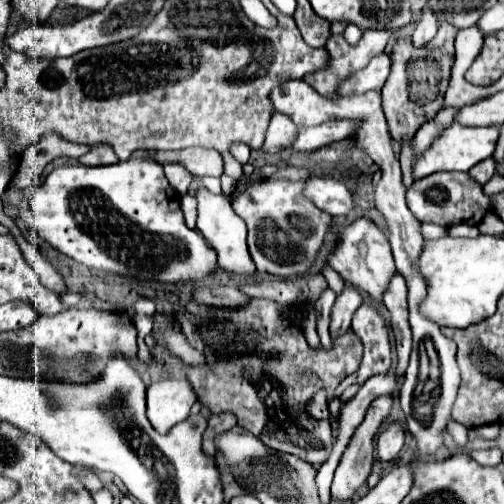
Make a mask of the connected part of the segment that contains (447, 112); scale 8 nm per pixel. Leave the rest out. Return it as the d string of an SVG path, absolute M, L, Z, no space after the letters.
M456 107L445 108L438 112L434 118L434 122L443 126L448 126L453 122L454 116L459 110L460 108Z

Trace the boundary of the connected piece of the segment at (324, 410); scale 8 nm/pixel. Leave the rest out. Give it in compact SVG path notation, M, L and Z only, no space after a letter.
M316 392L314 400L312 400L312 408L308 408L310 416L318 418L318 420L328 420L330 412L328 412L328 394L326 392Z

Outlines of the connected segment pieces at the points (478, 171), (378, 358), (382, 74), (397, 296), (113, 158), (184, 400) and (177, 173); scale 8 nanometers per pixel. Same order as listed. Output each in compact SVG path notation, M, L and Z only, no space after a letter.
M492 158L482 160L482 162L476 164L476 168L472 168L472 172L470 172L470 176L472 176L474 180L478 180L480 184L486 184L494 174L496 174L496 162L494 162Z
M362 304L356 310L352 318L352 330L364 344L364 356L362 356L360 368L341 382L333 393L334 397L340 397L342 392L352 384L364 384L368 376L388 372L392 364L388 328L386 328L384 316L372 304Z
M388 54L374 56L366 68L350 74L346 80L338 86L338 96L352 96L352 94L364 94L370 90L380 90L386 82L390 72L390 58Z
M394 274L390 284L386 286L384 292L384 304L392 314L392 330L396 338L396 350L398 350L398 366L400 374L404 376L408 358L410 358L410 346L412 346L412 334L410 334L410 324L408 324L408 302L406 302L406 284L404 278Z
M96 144L96 146L92 146L92 150L88 154L80 156L80 162L84 166L106 166L106 164L116 164L118 156L106 144Z
M182 376L164 378L148 386L146 401L150 424L164 434L190 414L190 408L196 402L196 392Z
M166 164L166 166L164 166L164 174L166 174L166 178L168 178L170 186L172 186L180 196L184 196L184 194L192 188L194 178L192 178L192 174L190 174L190 172L186 172L182 166Z

